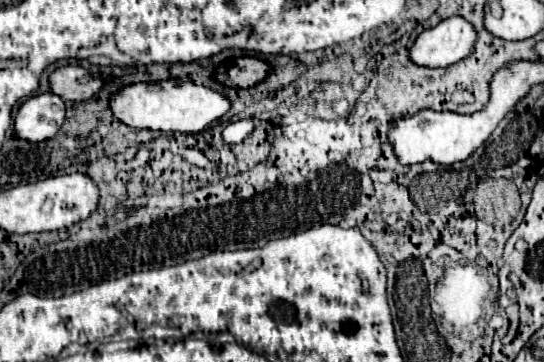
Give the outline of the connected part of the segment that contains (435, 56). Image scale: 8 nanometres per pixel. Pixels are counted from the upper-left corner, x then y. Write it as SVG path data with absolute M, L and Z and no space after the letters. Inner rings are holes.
M448 17L440 21L436 27L430 27L418 35L414 47L410 49L410 59L416 65L424 65L424 67L448 67L474 53L476 37L478 33L470 21L466 21L464 17Z

